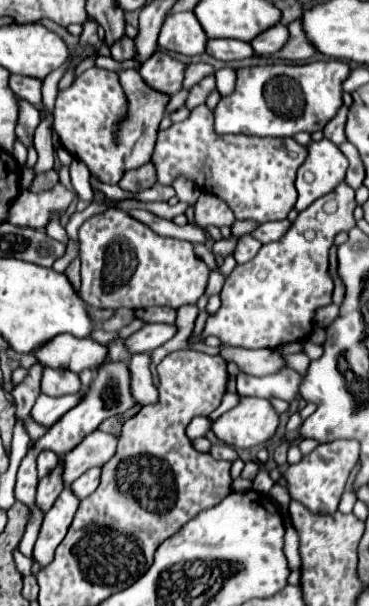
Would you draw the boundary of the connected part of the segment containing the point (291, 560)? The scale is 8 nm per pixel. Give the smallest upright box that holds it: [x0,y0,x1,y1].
[284,526,301,571]

